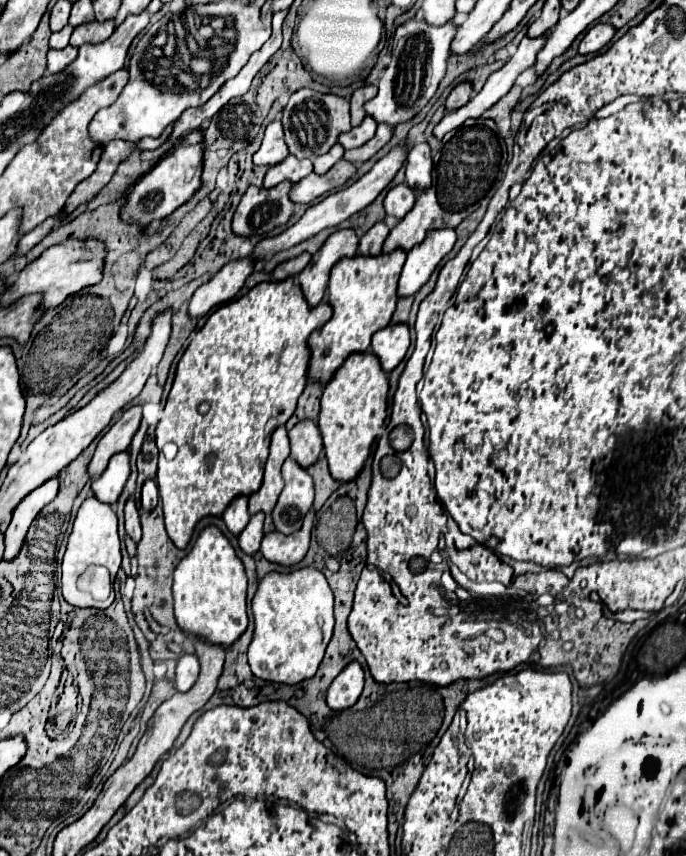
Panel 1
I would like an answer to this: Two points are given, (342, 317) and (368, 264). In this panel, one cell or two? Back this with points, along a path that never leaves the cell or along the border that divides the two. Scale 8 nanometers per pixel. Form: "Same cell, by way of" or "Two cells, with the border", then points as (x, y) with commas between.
Same cell, by way of (355, 291)

